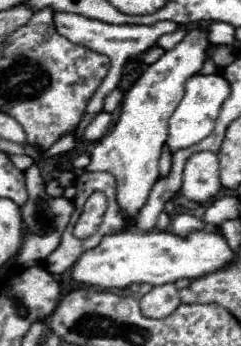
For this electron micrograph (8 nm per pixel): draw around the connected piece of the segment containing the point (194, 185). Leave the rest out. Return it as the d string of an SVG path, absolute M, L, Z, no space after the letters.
M195 152L183 170L183 186L181 192L189 200L205 202L215 198L219 192L219 162L213 152Z

